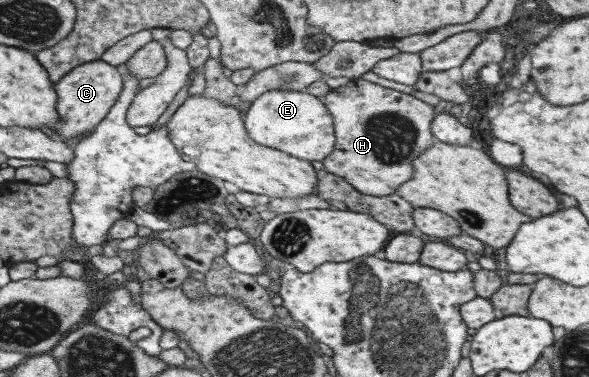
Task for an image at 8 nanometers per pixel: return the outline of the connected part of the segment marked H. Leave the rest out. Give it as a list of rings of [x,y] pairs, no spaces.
[[[360,77],[349,79],[344,85],[329,89],[322,103],[331,116],[335,138],[333,151],[320,160],[322,170],[333,177],[340,177],[362,195],[382,197],[394,194],[396,188],[410,180],[413,175],[410,161],[416,159],[434,141],[430,130],[435,115],[433,107],[410,94],[378,86]]]

